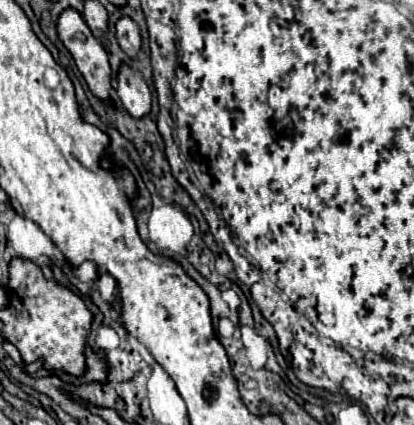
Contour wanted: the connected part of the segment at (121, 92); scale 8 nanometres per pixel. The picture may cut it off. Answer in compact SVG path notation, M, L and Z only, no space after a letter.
M122 66L120 74L118 74L118 96L122 100L122 106L126 108L126 112L132 118L144 118L150 112L150 104L152 104L152 96L150 96L150 88L144 82L142 74Z

